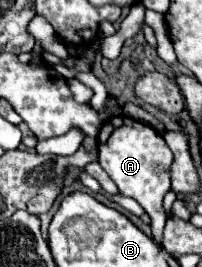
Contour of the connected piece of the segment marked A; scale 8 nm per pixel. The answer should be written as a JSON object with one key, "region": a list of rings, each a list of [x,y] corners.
{"region":[[[112,116],[104,122],[100,134],[98,134],[98,162],[100,166],[108,172],[108,176],[116,182],[118,190],[122,190],[124,196],[134,198],[152,218],[152,234],[154,240],[160,242],[162,234],[162,222],[164,222],[164,212],[162,212],[162,198],[170,190],[170,178],[168,174],[158,172],[158,164],[162,162],[160,158],[172,158],[170,148],[166,146],[164,138],[154,130],[152,126],[146,126],[142,122],[136,122],[134,118],[124,118],[124,116]]]}

